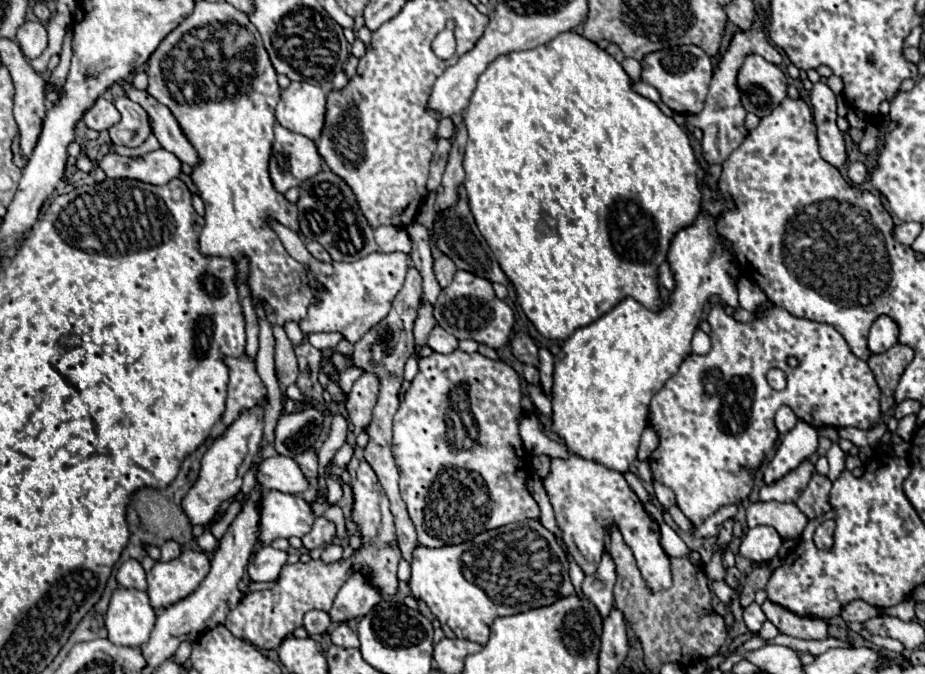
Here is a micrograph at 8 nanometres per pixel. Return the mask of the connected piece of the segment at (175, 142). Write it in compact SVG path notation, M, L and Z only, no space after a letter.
M122 80L120 86L126 92L126 96L132 102L138 102L148 112L148 116L154 120L154 134L156 134L158 142L168 152L176 154L184 164L188 164L190 168L196 168L200 164L200 156L198 156L196 148L190 144L190 140L186 138L186 134L182 132L174 114L164 104L160 104L154 96L150 96L146 90L138 90L126 80Z

